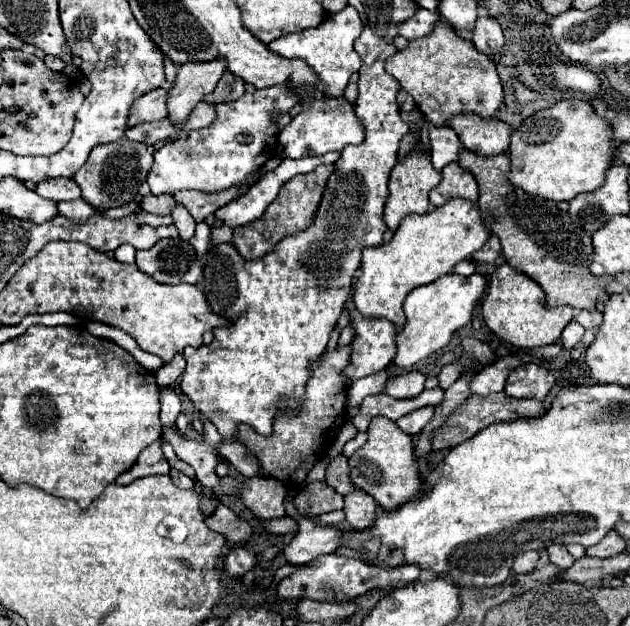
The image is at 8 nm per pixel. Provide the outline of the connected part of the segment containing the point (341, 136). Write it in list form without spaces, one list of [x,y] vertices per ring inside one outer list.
[[[343,98],[343,110],[329,110],[329,112],[307,112],[307,106],[293,118],[291,126],[285,126],[279,132],[279,144],[287,158],[301,158],[305,154],[321,156],[331,150],[343,150],[347,144],[361,144],[365,138],[365,128],[355,114],[355,106]]]

